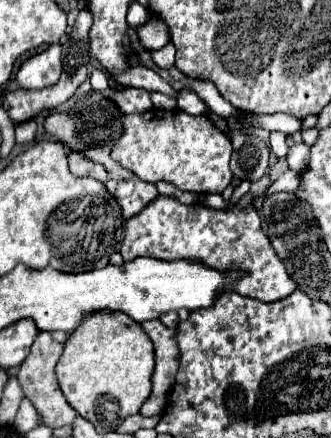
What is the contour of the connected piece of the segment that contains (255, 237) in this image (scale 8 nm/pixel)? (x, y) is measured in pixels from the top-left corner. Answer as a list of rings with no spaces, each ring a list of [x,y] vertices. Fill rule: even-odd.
[[[158,197],[142,213],[126,221],[126,235],[120,249],[124,261],[136,257],[154,257],[162,261],[200,261],[208,267],[228,271],[238,269],[242,277],[236,279],[232,291],[258,301],[280,301],[288,297],[296,285],[286,273],[284,263],[274,253],[268,237],[262,231],[260,215],[254,205],[234,209],[210,209],[204,205],[182,205],[172,197]]]

